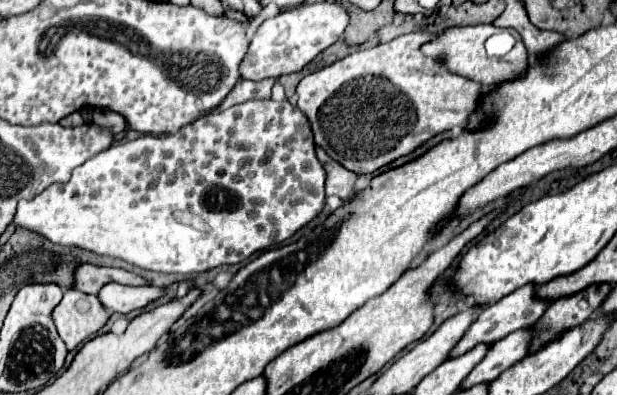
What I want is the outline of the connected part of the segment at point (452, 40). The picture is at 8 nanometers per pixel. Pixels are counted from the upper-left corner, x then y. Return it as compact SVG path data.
M474 25L474 27L454 27L454 29L448 29L444 33L438 33L438 39L432 41L432 43L426 43L422 45L422 53L424 55L430 55L430 57L438 57L438 55L444 55L446 63L448 63L448 69L456 75L462 75L462 77L468 77L472 81L478 81L482 83L484 87L492 87L492 85L500 85L504 81L512 81L512 79L520 79L526 75L528 71L528 51L520 39L520 35L516 31L514 37L516 37L516 45L512 47L510 53L506 53L504 57L488 57L486 55L486 49L484 49L484 41L498 33L500 29L494 27L494 25Z

